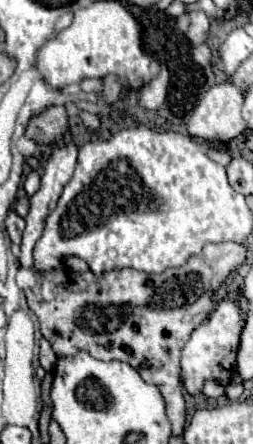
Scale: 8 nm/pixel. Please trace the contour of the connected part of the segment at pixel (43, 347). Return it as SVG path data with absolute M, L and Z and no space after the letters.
M42 339L42 343L40 343L40 365L42 365L46 371L52 371L54 365L56 365L56 361L58 361L58 357L54 355L50 343L48 343L46 339Z

